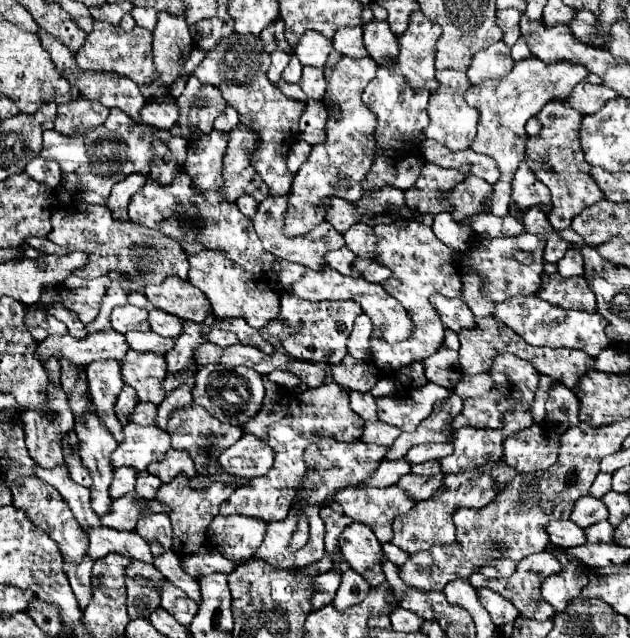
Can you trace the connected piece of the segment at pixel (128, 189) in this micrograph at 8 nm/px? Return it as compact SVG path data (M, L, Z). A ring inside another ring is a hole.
M132 173L130 177L126 177L124 181L120 181L118 185L114 185L108 201L106 201L106 207L112 211L112 217L114 219L120 219L120 221L126 221L128 219L128 205L130 205L130 199L134 193L138 193L138 189L144 187L144 183L148 181L148 177L142 173Z

